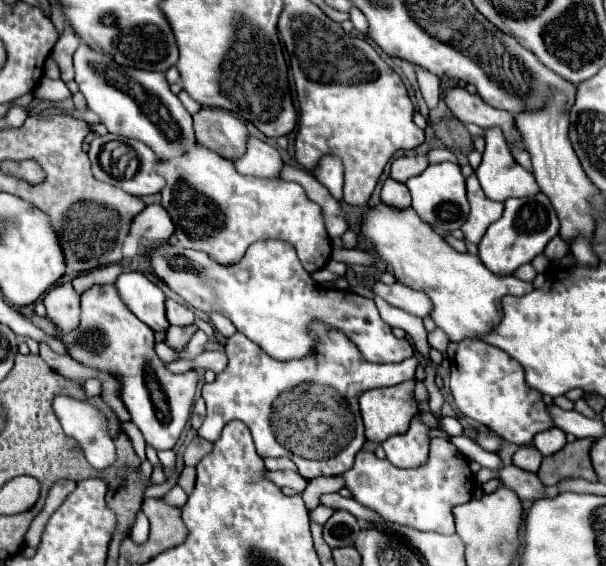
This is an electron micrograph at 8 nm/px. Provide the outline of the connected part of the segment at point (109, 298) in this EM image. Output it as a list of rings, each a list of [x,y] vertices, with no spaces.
[[[114,284],[94,286],[82,294],[82,318],[76,332],[60,338],[70,348],[70,356],[90,368],[106,370],[122,378],[122,400],[140,428],[144,440],[154,450],[170,450],[188,422],[190,406],[198,382],[198,372],[170,374],[154,354],[154,332],[140,322],[122,302]]]

